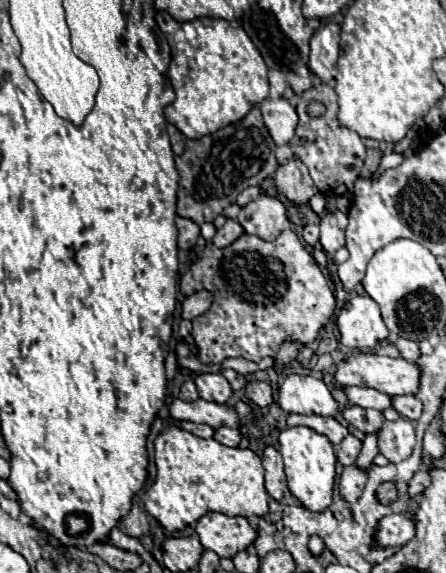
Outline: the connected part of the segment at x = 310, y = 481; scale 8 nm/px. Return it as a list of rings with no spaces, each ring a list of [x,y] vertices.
[[[287,428],[279,436],[279,452],[285,462],[287,486],[291,494],[307,506],[311,512],[323,512],[333,502],[333,484],[335,484],[335,462],[337,456],[333,452],[333,444],[311,428]]]

